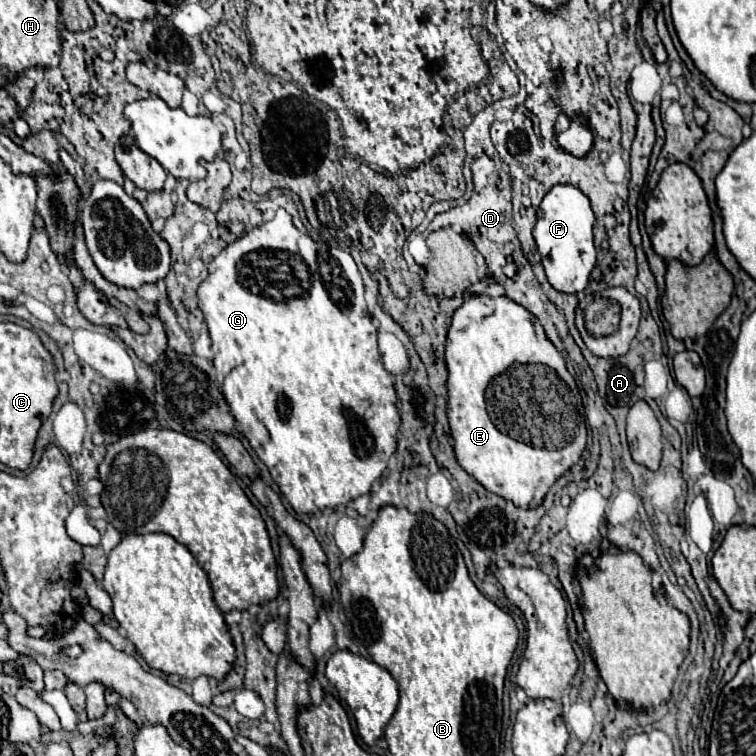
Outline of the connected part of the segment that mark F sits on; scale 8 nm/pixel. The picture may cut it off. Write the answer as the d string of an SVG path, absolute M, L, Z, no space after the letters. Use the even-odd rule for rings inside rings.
M553 186L537 210L533 238L543 260L549 284L563 294L577 294L589 284L589 274L595 268L593 246L595 216L589 198L575 186Z

